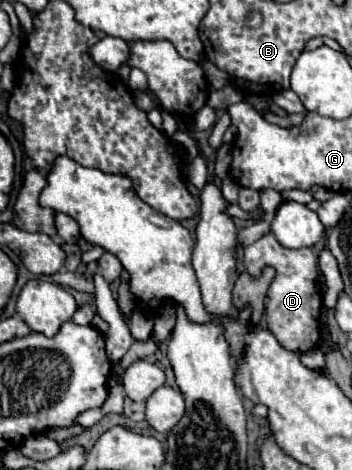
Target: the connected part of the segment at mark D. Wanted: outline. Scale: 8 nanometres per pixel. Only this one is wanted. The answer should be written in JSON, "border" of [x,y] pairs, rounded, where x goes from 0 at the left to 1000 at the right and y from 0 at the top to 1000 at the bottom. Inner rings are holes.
{"border":[[[761,491],[733,513],[705,521],[693,530],[693,560],[699,577],[710,585],[739,585],[744,568],[773,564],[784,572],[784,589],[773,606],[761,611],[761,649],[756,649],[756,679],[761,700],[784,713],[784,721],[824,747],[886,747],[909,734],[909,687],[892,670],[892,657],[903,649],[903,636],[892,636],[898,623],[898,594],[903,594],[903,547],[886,538],[886,530],[818,530],[801,526],[778,496]]]}

